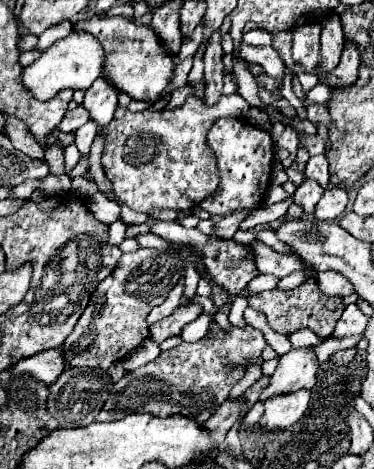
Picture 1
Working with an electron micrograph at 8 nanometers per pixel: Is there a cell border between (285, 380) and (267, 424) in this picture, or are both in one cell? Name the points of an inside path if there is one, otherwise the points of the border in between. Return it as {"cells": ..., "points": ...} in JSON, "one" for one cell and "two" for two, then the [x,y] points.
{"cells":"two","points":[[264,402],[266,402],[270,397],[279,396],[279,394],[282,393],[293,393],[299,391],[300,389],[312,390]]}

